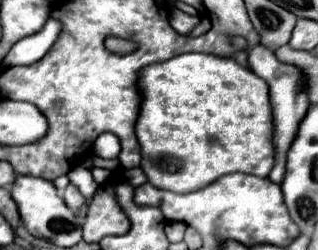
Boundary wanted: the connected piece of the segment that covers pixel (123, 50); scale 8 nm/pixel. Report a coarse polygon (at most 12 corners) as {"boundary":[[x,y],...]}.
{"boundary":[[107,38],[111,52],[127,54],[137,48],[134,42],[121,38]]}

